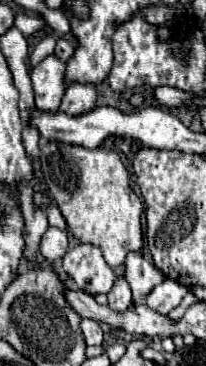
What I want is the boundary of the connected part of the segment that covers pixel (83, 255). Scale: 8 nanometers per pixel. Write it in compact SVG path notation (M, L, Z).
M90 243L72 245L62 257L62 269L90 295L108 293L116 281L116 275L104 261L102 251Z

